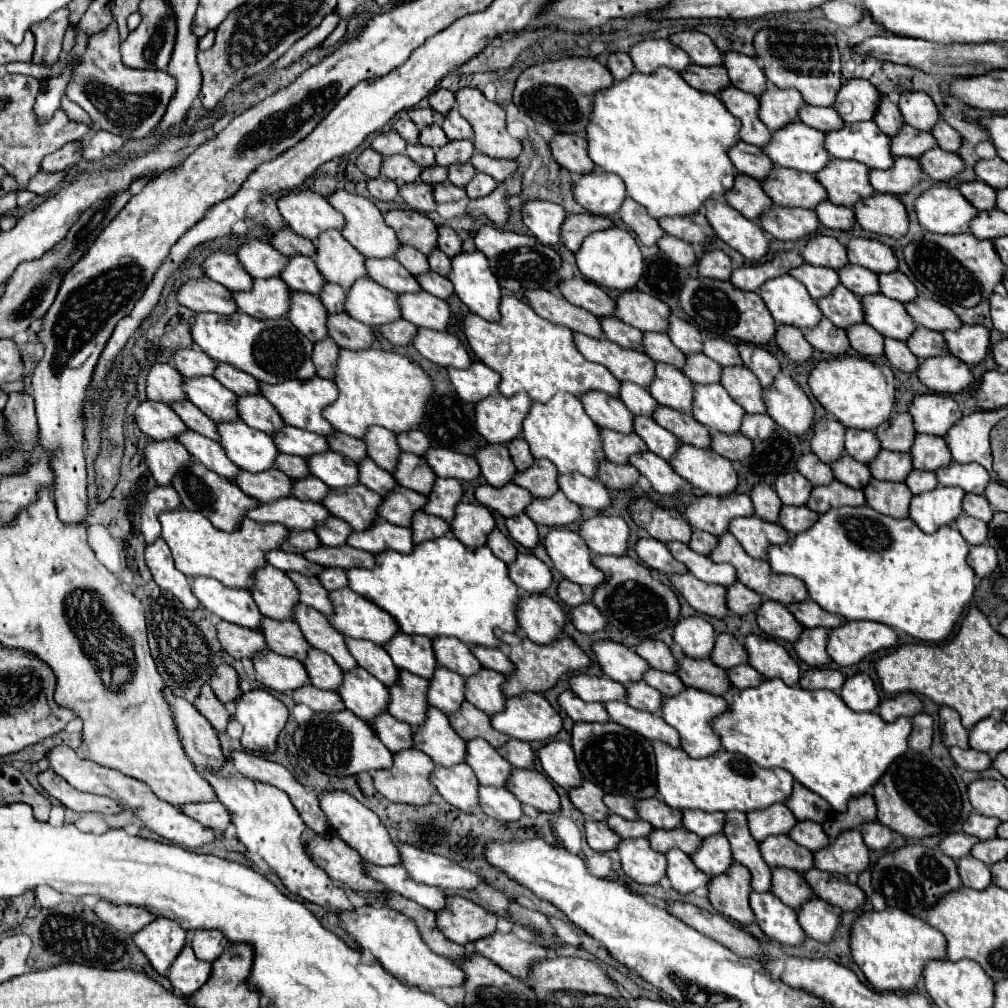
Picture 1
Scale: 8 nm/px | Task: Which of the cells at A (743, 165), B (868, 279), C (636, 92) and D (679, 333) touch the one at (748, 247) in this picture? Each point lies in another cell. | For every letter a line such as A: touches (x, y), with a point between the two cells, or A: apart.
A: apart
B: apart
C: touches (710, 197)
D: apart

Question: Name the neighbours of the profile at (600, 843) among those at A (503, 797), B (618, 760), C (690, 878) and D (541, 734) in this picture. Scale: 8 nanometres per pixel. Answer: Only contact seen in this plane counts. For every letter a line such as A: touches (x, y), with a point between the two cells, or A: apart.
A: apart
B: apart
C: apart
D: apart

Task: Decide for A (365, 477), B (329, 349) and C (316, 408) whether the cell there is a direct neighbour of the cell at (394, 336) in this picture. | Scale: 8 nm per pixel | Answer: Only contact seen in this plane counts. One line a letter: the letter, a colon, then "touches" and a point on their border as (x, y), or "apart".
A: apart
B: apart
C: apart

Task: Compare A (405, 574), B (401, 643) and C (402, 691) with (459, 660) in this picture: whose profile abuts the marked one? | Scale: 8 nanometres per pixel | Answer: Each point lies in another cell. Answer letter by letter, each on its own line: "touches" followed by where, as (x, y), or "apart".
A: touches (453, 638)
B: touches (433, 653)
C: apart

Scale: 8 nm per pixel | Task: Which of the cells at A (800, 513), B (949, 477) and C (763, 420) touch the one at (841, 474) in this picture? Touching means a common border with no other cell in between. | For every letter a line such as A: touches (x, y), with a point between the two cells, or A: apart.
A: apart
B: apart
C: apart

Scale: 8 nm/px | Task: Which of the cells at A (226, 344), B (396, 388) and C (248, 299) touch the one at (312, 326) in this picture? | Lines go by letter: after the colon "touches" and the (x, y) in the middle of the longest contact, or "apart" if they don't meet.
A: touches (298, 330)
B: apart
C: touches (288, 303)

